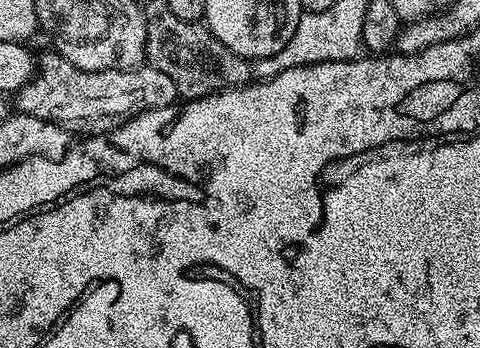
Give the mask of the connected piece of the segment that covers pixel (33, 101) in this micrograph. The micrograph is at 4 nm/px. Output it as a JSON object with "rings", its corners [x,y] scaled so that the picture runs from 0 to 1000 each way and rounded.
{"rings":[[[100,152],[88,167],[83,158],[67,230],[33,261],[33,313],[56,333],[81,333],[81,345],[154,368],[183,351],[219,351],[225,339],[258,345],[298,316],[329,316],[371,290],[360,233],[321,190],[296,184],[275,201],[175,201],[156,195],[156,184],[123,152]]]}

